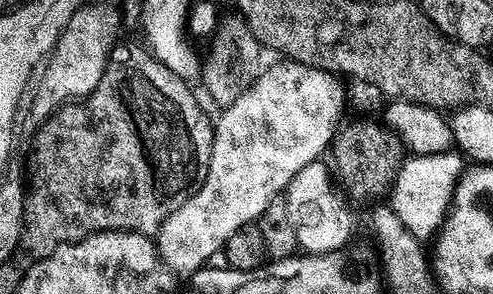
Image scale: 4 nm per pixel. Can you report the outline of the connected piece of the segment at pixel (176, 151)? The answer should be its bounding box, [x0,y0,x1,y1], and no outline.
[19,41,214,261]

